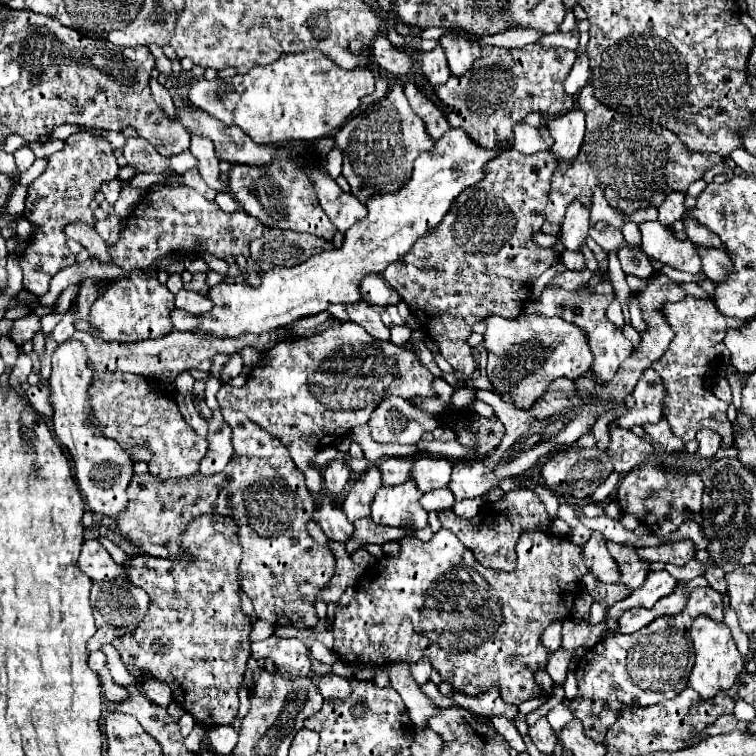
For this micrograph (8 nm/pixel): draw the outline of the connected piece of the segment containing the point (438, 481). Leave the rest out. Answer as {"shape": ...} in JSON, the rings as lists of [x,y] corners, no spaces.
{"shape":[[[420,457],[414,459],[410,477],[416,481],[416,487],[426,493],[432,489],[446,487],[450,481],[452,461],[446,457]]]}

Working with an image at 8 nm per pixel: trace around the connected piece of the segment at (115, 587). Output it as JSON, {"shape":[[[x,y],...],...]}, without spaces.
{"shape":[[[122,577],[118,581],[94,581],[92,583],[92,609],[94,609],[94,619],[96,619],[96,633],[88,641],[88,651],[100,649],[104,643],[110,643],[114,637],[120,637],[128,631],[132,631],[142,619],[144,613],[148,613],[150,607],[150,597],[142,587],[136,585],[126,585]]]}

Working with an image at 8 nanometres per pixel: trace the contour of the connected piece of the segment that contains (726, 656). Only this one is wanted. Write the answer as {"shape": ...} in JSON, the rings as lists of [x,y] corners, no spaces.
{"shape":[[[700,615],[694,619],[690,627],[690,635],[692,635],[694,651],[696,651],[696,665],[690,673],[688,685],[696,689],[704,699],[714,697],[714,693],[718,693],[720,689],[728,691],[744,671],[744,659],[734,643],[730,627],[724,621],[714,621],[708,615]]]}

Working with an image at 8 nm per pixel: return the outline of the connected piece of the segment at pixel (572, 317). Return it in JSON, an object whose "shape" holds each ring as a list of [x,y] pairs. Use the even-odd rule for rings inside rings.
{"shape":[[[546,285],[546,289],[542,291],[540,295],[540,301],[538,303],[528,303],[526,305],[526,313],[540,313],[540,315],[558,315],[562,317],[564,321],[572,321],[576,325],[580,325],[582,329],[586,329],[586,335],[588,335],[588,341],[590,341],[590,347],[592,347],[592,353],[594,353],[594,365],[592,365],[592,371],[600,377],[600,381],[610,381],[620,365],[632,355],[634,347],[632,343],[622,335],[622,331],[618,331],[614,327],[614,323],[608,321],[606,317],[606,307],[610,305],[614,293],[612,293],[612,287],[610,285],[596,285],[596,297],[588,297],[588,293],[584,291],[580,297],[576,297],[572,291],[564,291],[560,287],[554,287],[554,285]]]}

